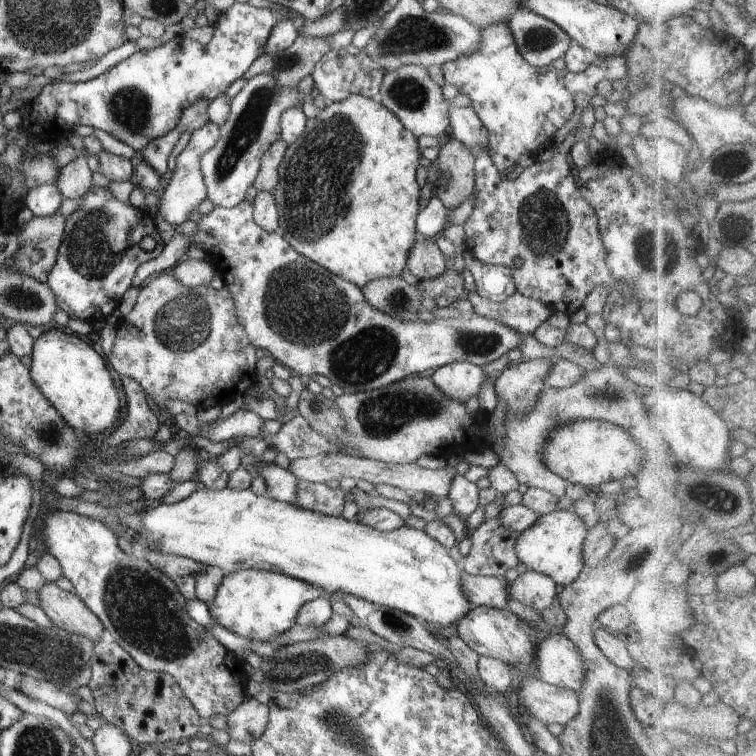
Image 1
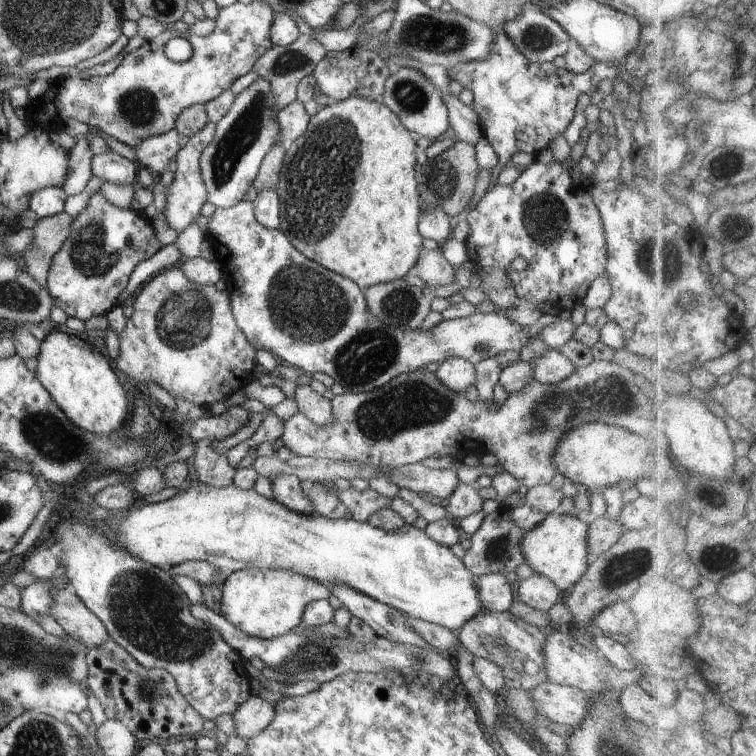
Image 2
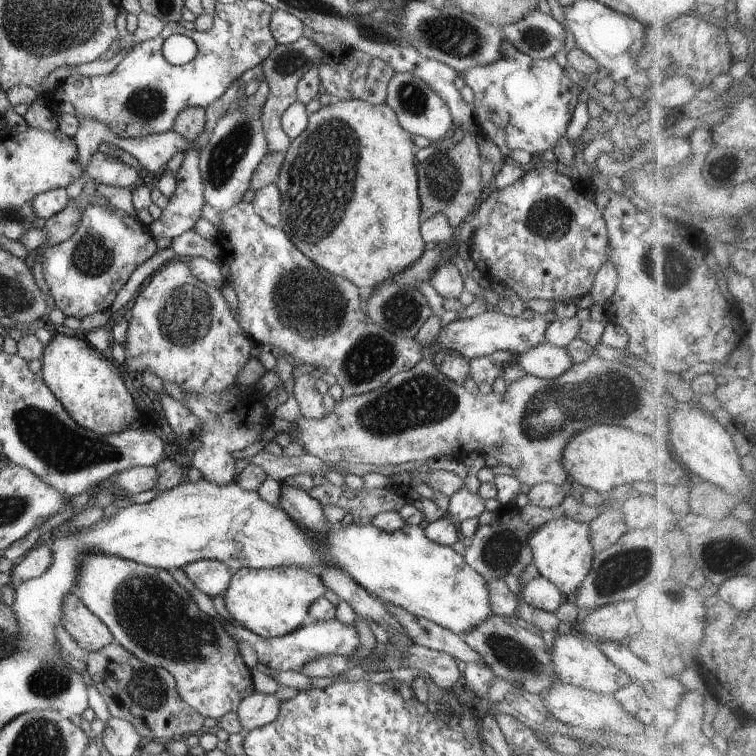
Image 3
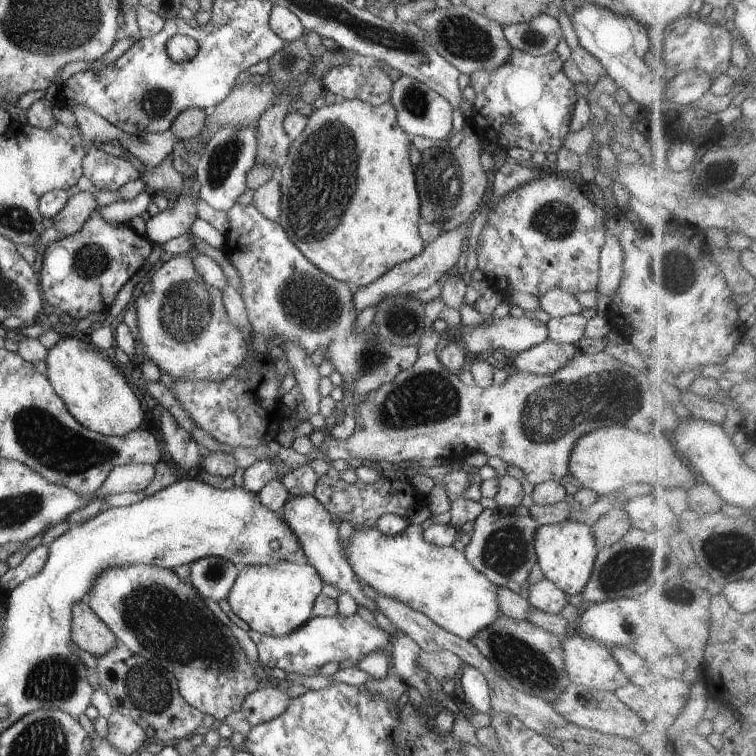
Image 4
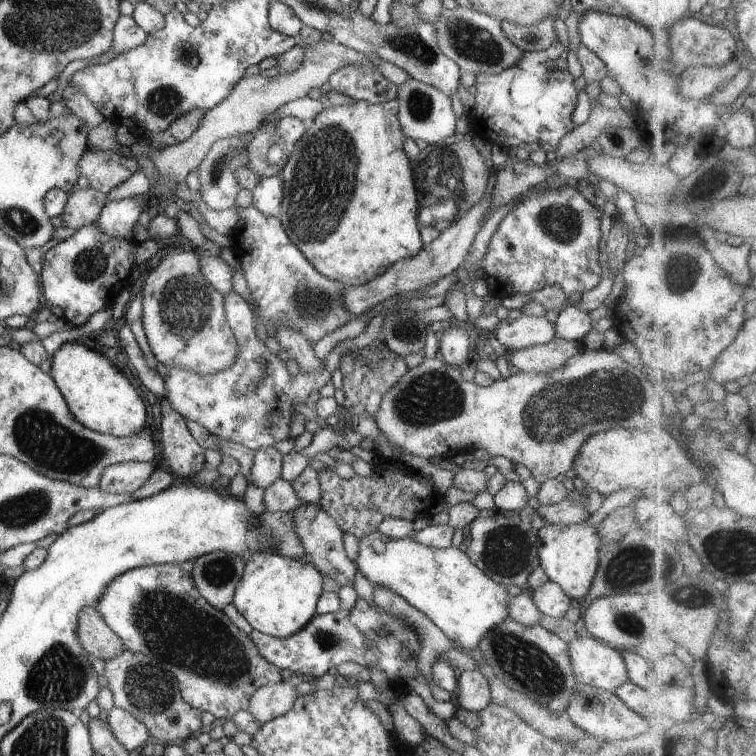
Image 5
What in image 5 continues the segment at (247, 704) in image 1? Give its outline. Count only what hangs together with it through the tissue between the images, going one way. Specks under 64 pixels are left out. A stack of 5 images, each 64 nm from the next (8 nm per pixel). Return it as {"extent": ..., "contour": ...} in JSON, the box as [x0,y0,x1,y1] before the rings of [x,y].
{"extent":[246,680,298,724],"contour":[[[283,680],[270,682],[250,696],[250,704],[246,711],[256,722],[264,724],[286,714],[294,706],[296,698],[298,698],[296,687]]]}

